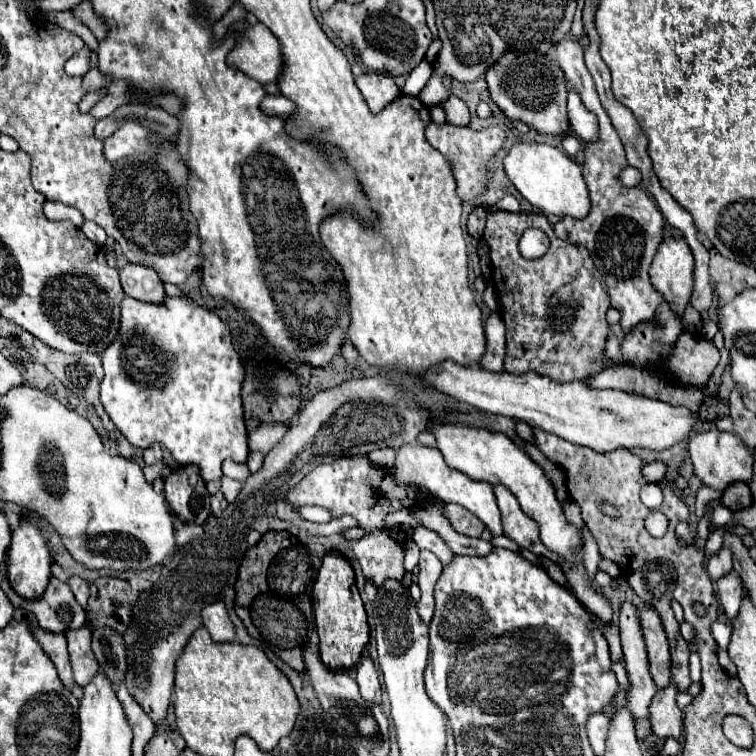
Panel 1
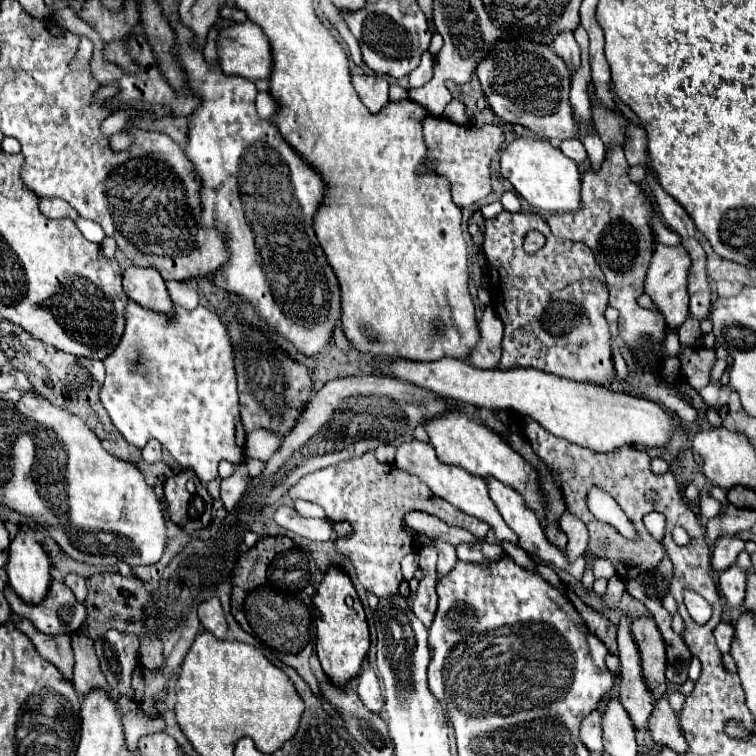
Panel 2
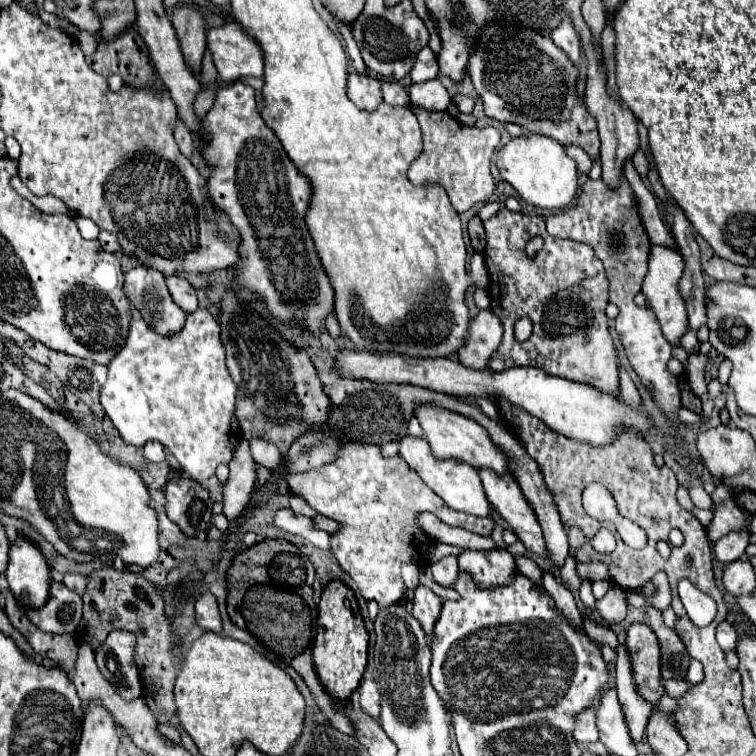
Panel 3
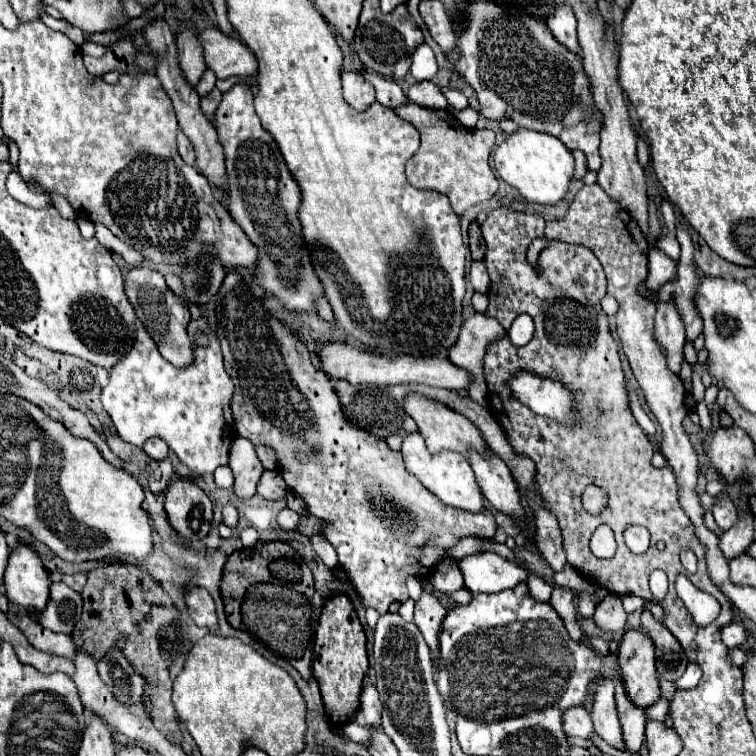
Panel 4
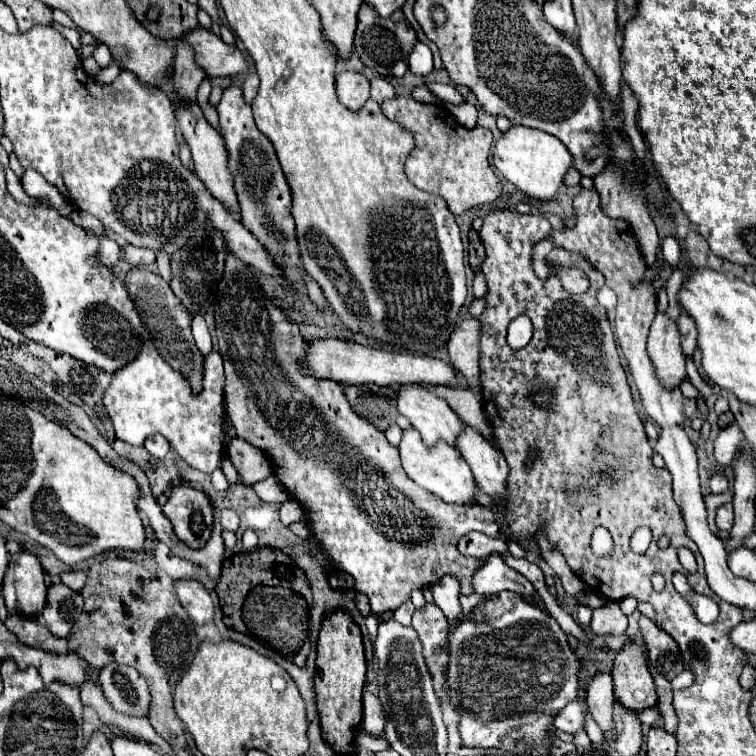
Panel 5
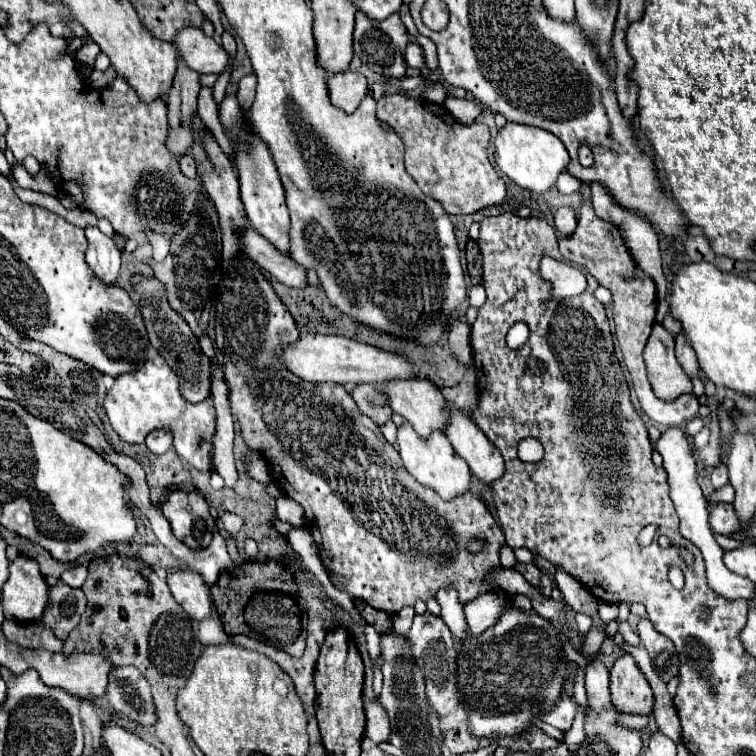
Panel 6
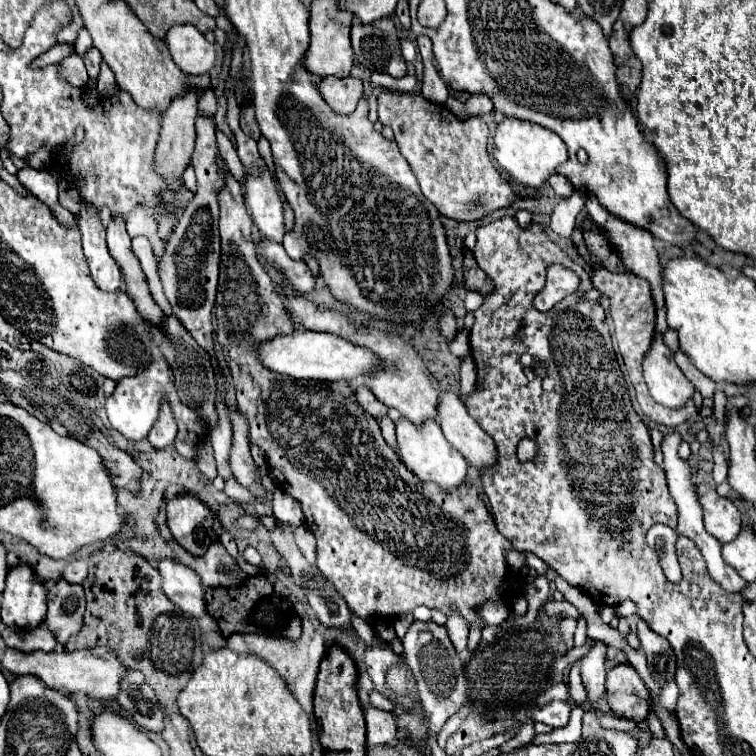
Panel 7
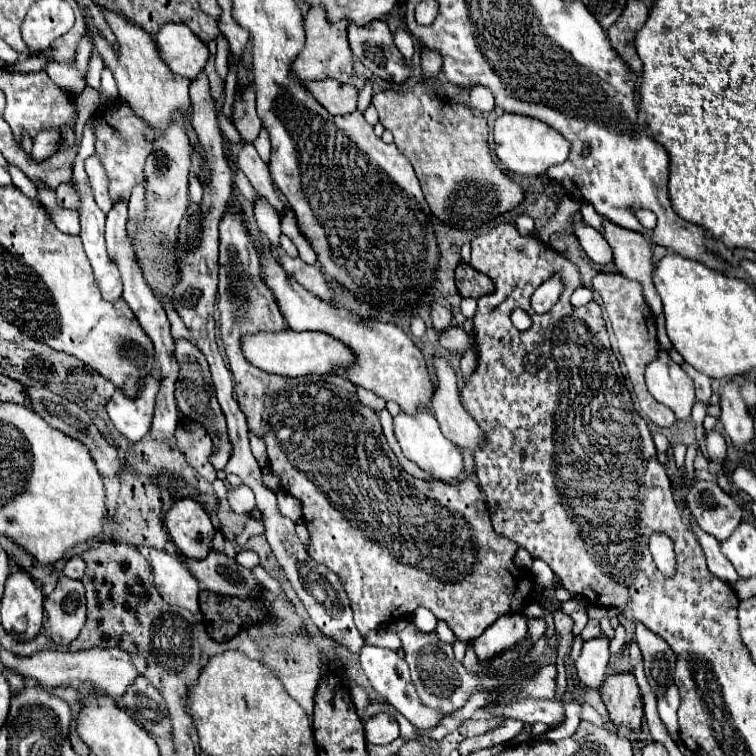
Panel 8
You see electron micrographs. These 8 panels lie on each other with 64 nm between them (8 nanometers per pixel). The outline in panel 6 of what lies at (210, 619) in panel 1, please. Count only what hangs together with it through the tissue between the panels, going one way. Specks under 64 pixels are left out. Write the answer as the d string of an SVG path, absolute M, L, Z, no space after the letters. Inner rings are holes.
M168 568L168 586L176 602L184 608L184 612L194 620L204 620L210 616L212 598L206 582L194 570Z

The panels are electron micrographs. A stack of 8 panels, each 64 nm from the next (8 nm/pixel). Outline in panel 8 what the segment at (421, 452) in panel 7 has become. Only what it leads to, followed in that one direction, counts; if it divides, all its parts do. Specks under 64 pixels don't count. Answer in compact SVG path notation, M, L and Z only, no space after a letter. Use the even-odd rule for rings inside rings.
M428 408L420 410L416 416L408 416L408 414L400 412L394 418L394 434L402 448L402 454L408 460L412 460L414 464L418 464L428 476L432 476L434 480L440 480L440 482L456 482L458 480L460 472L464 470L462 454L456 446L452 446L452 442L448 442L448 438L444 438L434 414Z

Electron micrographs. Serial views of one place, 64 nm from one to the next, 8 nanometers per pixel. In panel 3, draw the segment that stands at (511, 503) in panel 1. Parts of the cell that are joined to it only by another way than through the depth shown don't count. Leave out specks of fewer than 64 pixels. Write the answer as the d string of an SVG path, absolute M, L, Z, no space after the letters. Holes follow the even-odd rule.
M480 470L480 478L486 498L490 500L494 510L514 528L516 536L526 546L526 550L550 558L536 512L530 508L530 502L524 498L514 478L512 476L500 478L492 470Z

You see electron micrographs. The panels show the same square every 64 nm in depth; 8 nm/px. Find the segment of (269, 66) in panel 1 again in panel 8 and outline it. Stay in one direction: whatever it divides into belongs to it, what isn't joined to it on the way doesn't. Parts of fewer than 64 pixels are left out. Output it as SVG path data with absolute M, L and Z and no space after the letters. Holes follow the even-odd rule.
M184 24L162 26L156 44L160 44L162 58L172 72L186 78L196 78L210 58L208 46Z

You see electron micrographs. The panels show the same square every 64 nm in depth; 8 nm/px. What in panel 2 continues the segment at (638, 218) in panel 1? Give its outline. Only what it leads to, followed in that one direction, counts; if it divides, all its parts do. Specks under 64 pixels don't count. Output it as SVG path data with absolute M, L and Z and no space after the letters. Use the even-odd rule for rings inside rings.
M564 32L554 40L554 52L564 60L570 74L574 76L580 70L580 46L574 40L572 32ZM618 144L610 146L604 154L600 170L594 170L588 164L582 174L584 210L580 210L580 214L554 214L548 218L548 226L554 236L568 238L572 242L584 242L596 254L610 290L610 306L620 312L620 336L630 350L638 350L642 336L648 336L652 342L660 342L664 338L666 322L654 310L638 304L638 298L644 294L644 278L656 246L652 230L652 218L656 210L644 190L628 180L626 172L628 162L624 158L624 148Z

